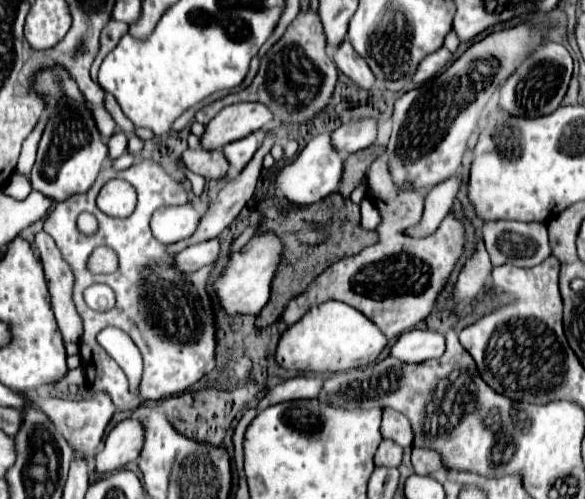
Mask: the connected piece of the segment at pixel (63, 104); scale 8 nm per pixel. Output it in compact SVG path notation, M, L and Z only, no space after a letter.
M47 69L35 77L35 89L43 93L47 103L47 125L31 169L31 185L53 201L65 201L75 193L85 193L97 179L107 157L107 145L95 129L93 117L79 93L75 81L65 69Z

